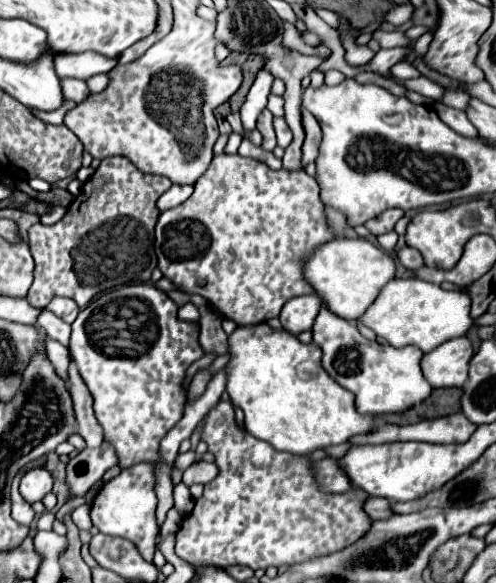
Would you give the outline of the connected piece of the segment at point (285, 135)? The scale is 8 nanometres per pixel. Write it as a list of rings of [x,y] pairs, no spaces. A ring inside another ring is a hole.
[[[275,117],[275,133],[277,133],[277,145],[281,145],[283,149],[291,143],[293,133],[285,121],[285,117]]]

